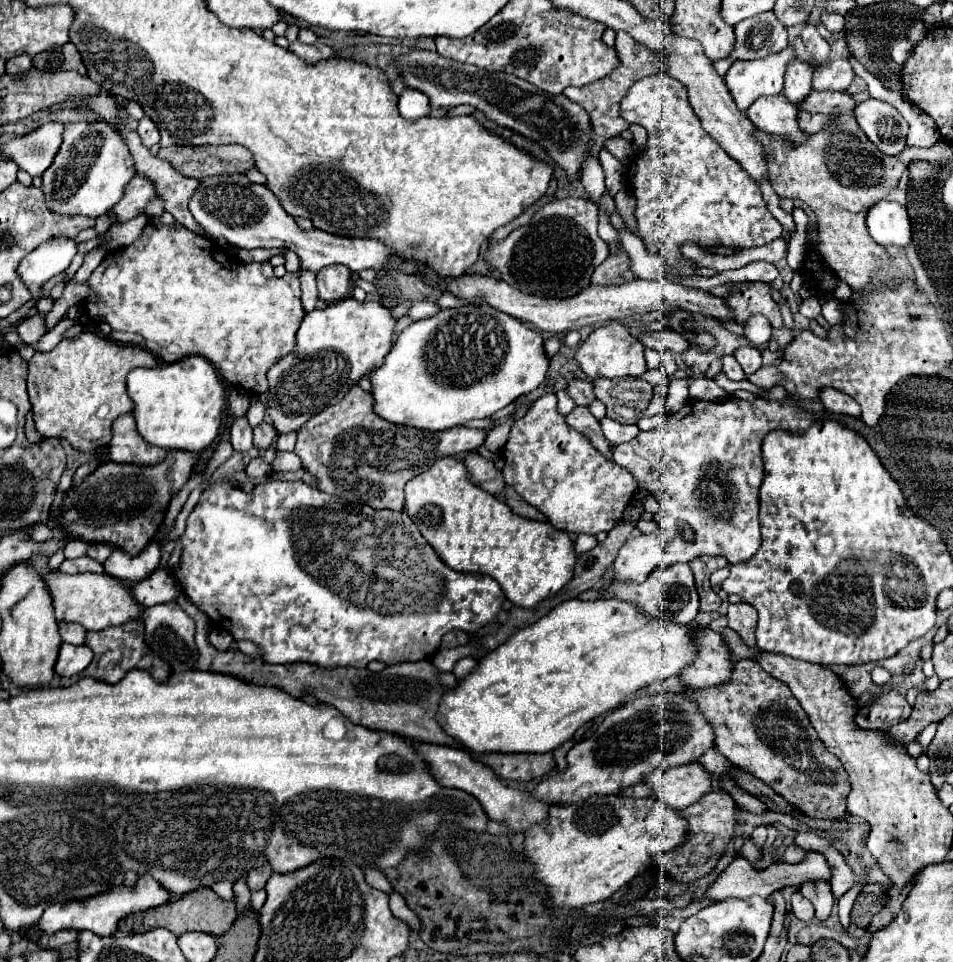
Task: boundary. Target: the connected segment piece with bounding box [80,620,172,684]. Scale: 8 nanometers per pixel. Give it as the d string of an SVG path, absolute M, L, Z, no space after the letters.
M132 620L126 626L116 626L116 628L106 628L100 632L88 632L86 634L86 642L84 642L92 652L94 652L94 660L90 662L90 666L80 674L80 676L92 676L110 684L116 684L124 678L124 674L132 668L140 668L140 670L148 670L154 674L156 680L166 680L172 674L172 668L158 660L150 648L146 648L144 642L144 628L142 628L142 620Z

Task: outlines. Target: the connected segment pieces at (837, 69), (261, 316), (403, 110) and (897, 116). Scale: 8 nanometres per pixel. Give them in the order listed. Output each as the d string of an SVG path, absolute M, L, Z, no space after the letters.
M830 60L830 64L814 70L814 90L846 90L854 80L854 70L846 60Z
M148 224L136 242L106 254L88 284L90 294L82 306L86 306L94 322L100 320L112 326L112 340L146 348L164 362L202 356L228 382L254 394L268 392L266 372L294 350L296 332L306 314L300 300L300 272L286 272L286 276L278 278L270 262L226 268L212 256L212 248L204 246L200 236L188 228Z
M406 88L400 94L398 108L400 108L400 114L410 118L410 120L412 118L422 118L422 116L430 114L430 98L424 92L420 92L420 90Z
M870 98L856 106L854 116L864 134L872 140L872 144L880 152L896 156L904 150L908 136L908 122L894 106Z

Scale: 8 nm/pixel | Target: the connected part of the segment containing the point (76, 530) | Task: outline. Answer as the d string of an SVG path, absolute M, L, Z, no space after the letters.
M170 450L166 460L156 466L100 464L78 488L72 486L66 492L62 500L62 528L68 538L80 538L94 544L110 542L136 556L154 538L172 494L186 484L198 460L200 454Z

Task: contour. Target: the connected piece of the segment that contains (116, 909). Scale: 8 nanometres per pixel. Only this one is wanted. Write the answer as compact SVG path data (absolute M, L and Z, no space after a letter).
M140 876L138 884L134 888L126 888L126 886L116 886L106 894L100 896L92 896L90 900L74 900L68 904L52 904L50 908L46 908L46 912L42 914L42 918L38 920L38 930L44 934L54 934L60 930L90 930L98 936L110 936L116 932L118 920L132 914L132 912L140 912L140 910L148 910L148 908L156 908L164 902L170 900L170 892L166 892L152 876Z

